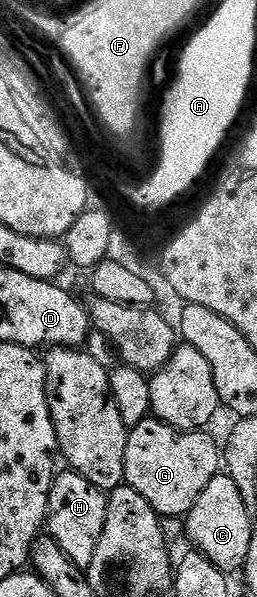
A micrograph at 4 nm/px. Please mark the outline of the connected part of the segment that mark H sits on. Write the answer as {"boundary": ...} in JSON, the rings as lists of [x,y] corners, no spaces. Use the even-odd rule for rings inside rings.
{"boundary":[[[64,469],[57,474],[50,489],[48,502],[48,521],[46,531],[56,542],[58,549],[74,561],[82,569],[87,569],[90,561],[94,561],[94,553],[98,550],[98,541],[102,541],[102,529],[106,529],[106,509],[108,496],[98,485],[90,485],[86,477],[71,469]]]}

